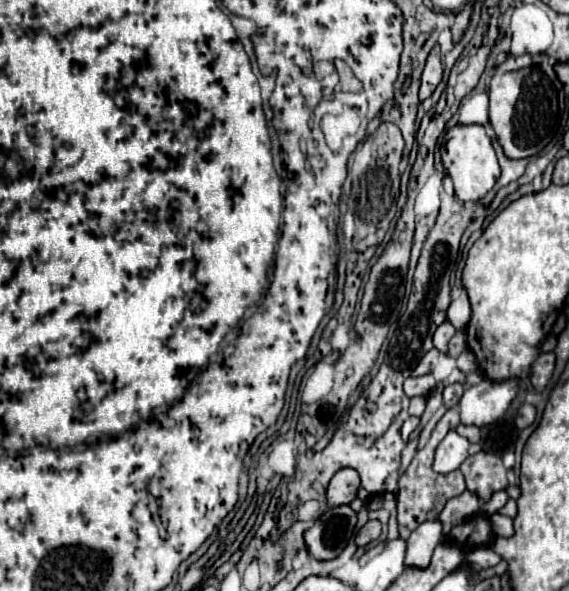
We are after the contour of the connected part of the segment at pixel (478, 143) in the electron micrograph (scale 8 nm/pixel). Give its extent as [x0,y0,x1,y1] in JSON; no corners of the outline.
[442,124,500,202]

